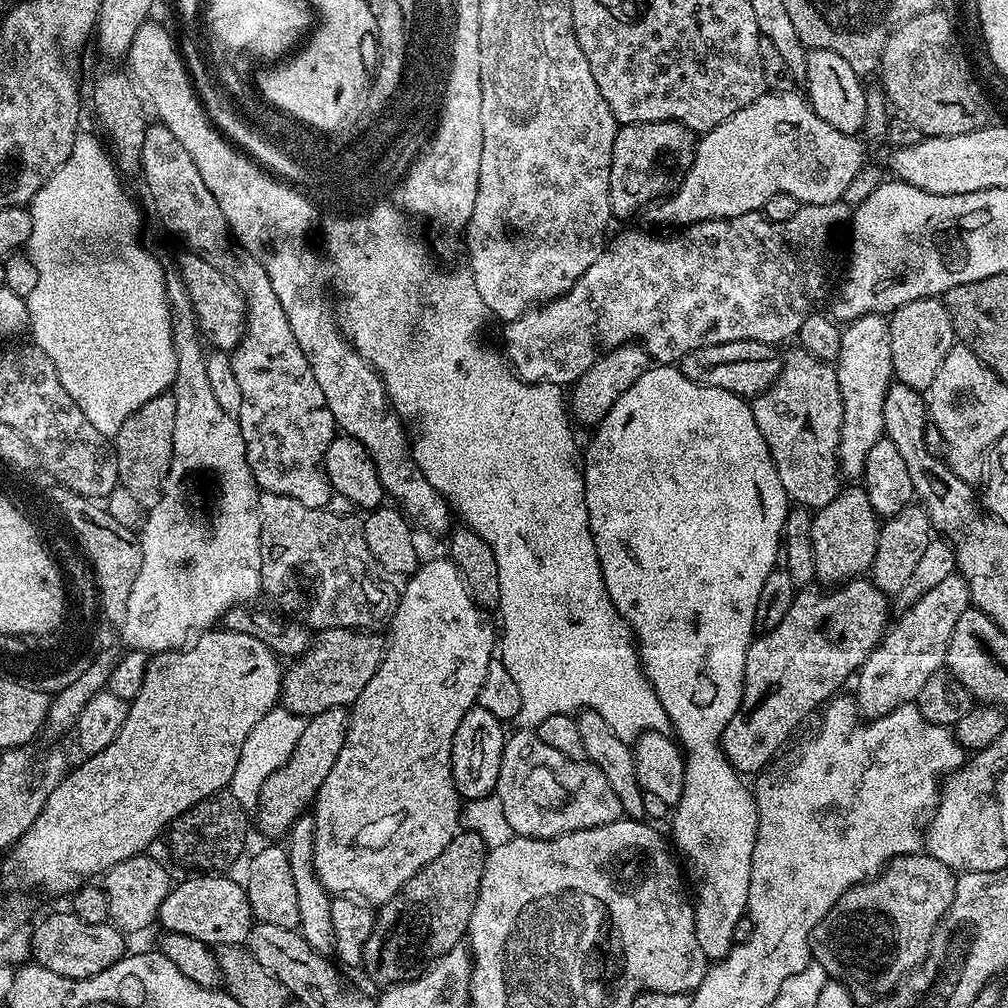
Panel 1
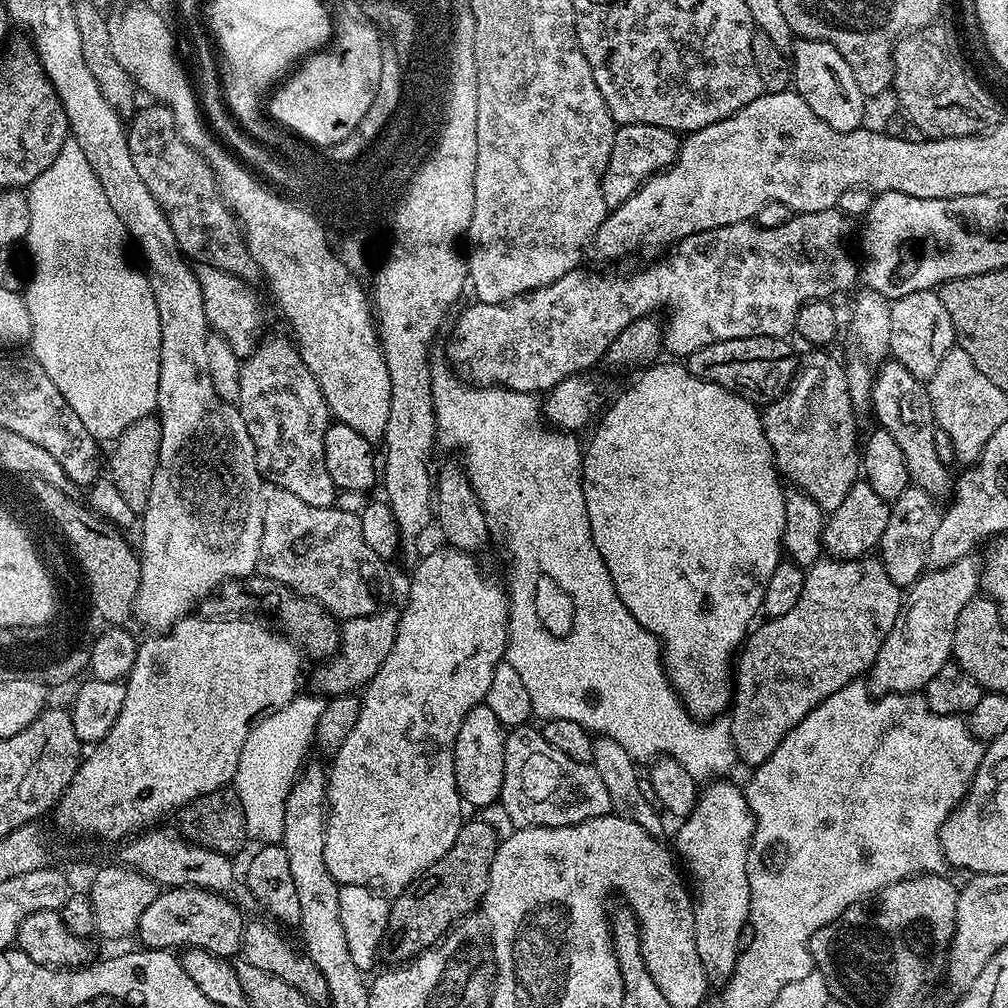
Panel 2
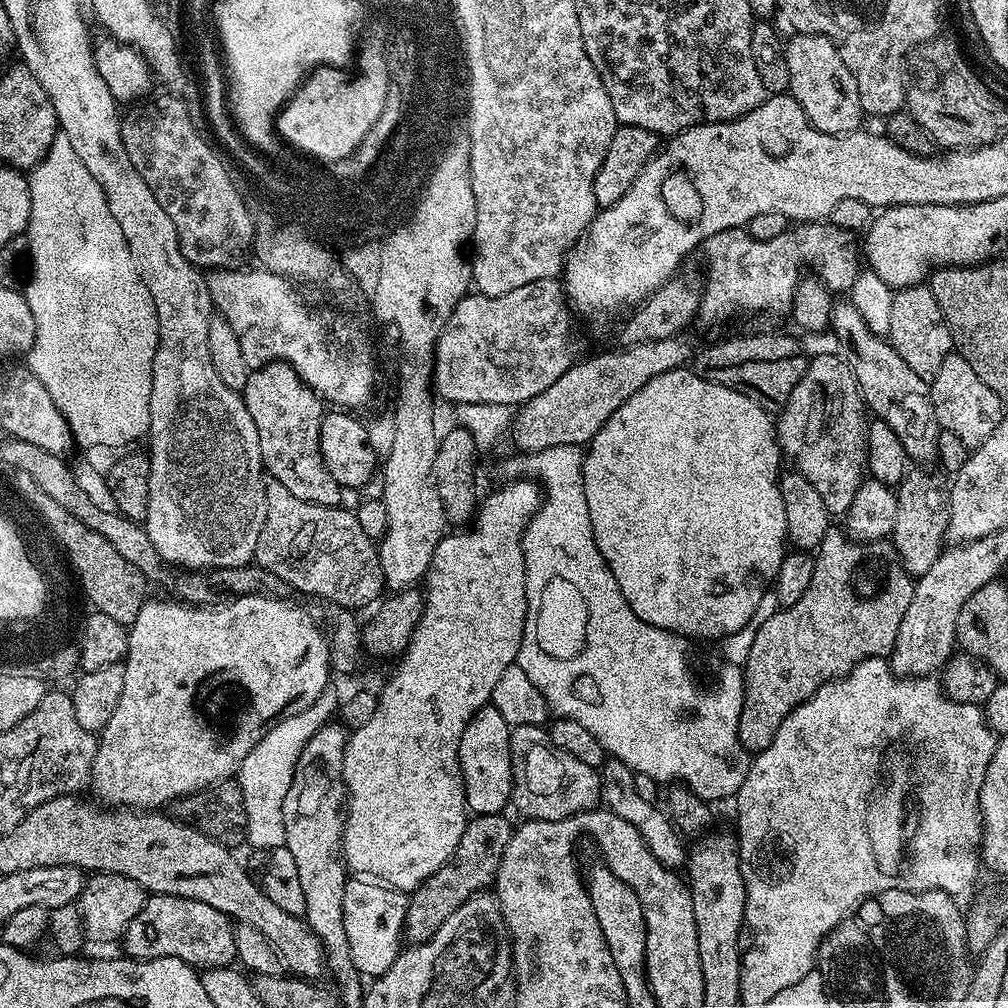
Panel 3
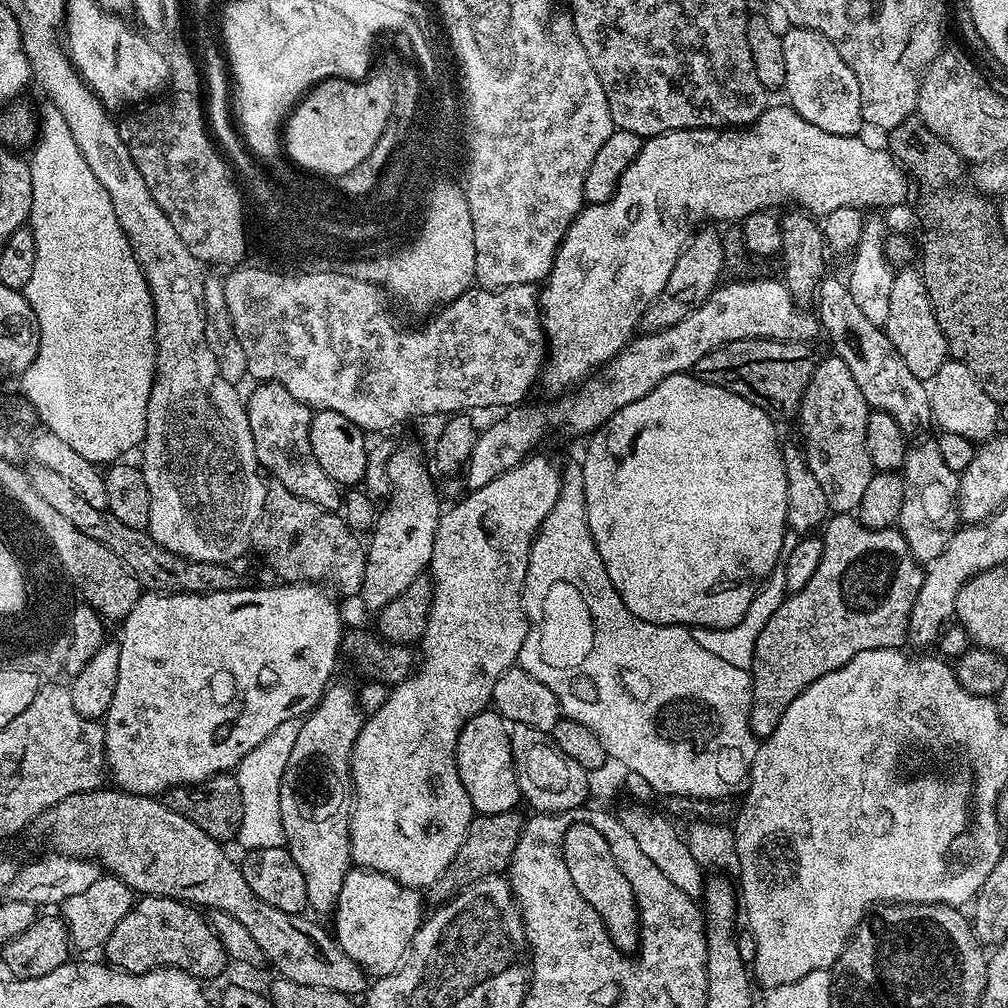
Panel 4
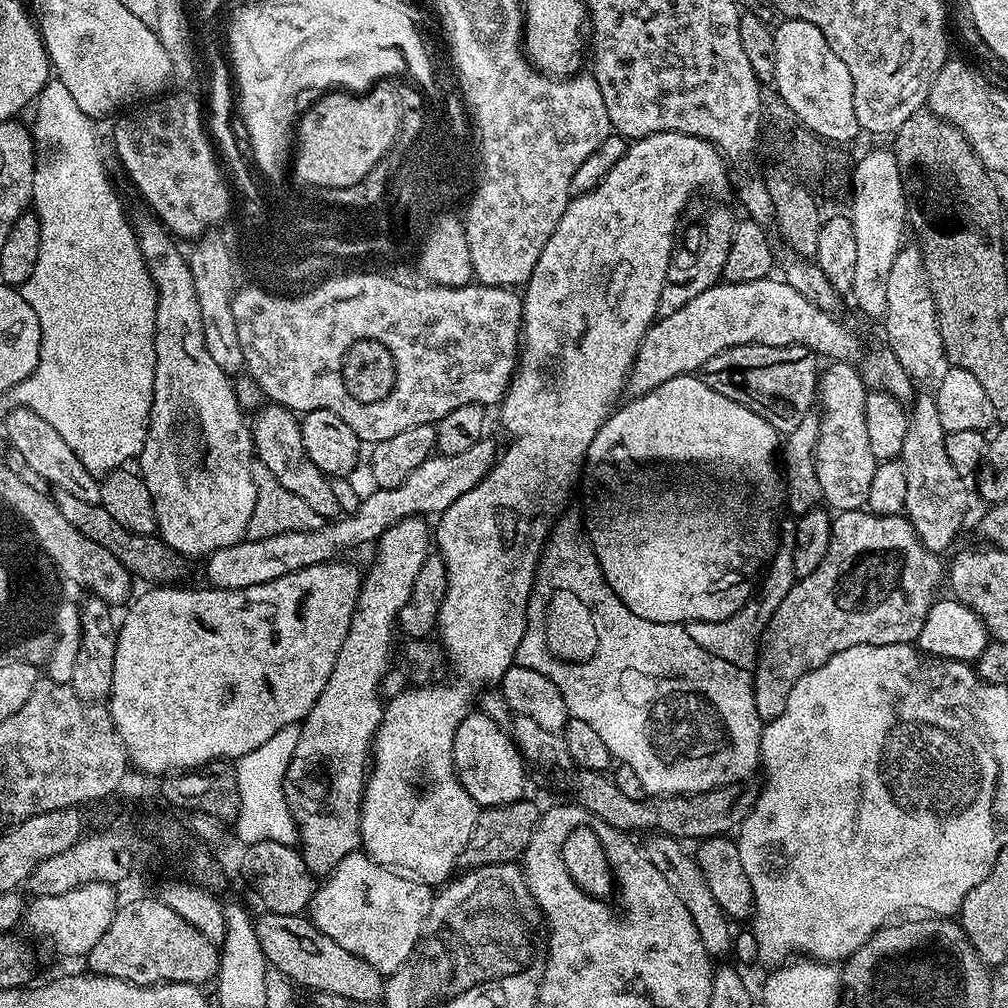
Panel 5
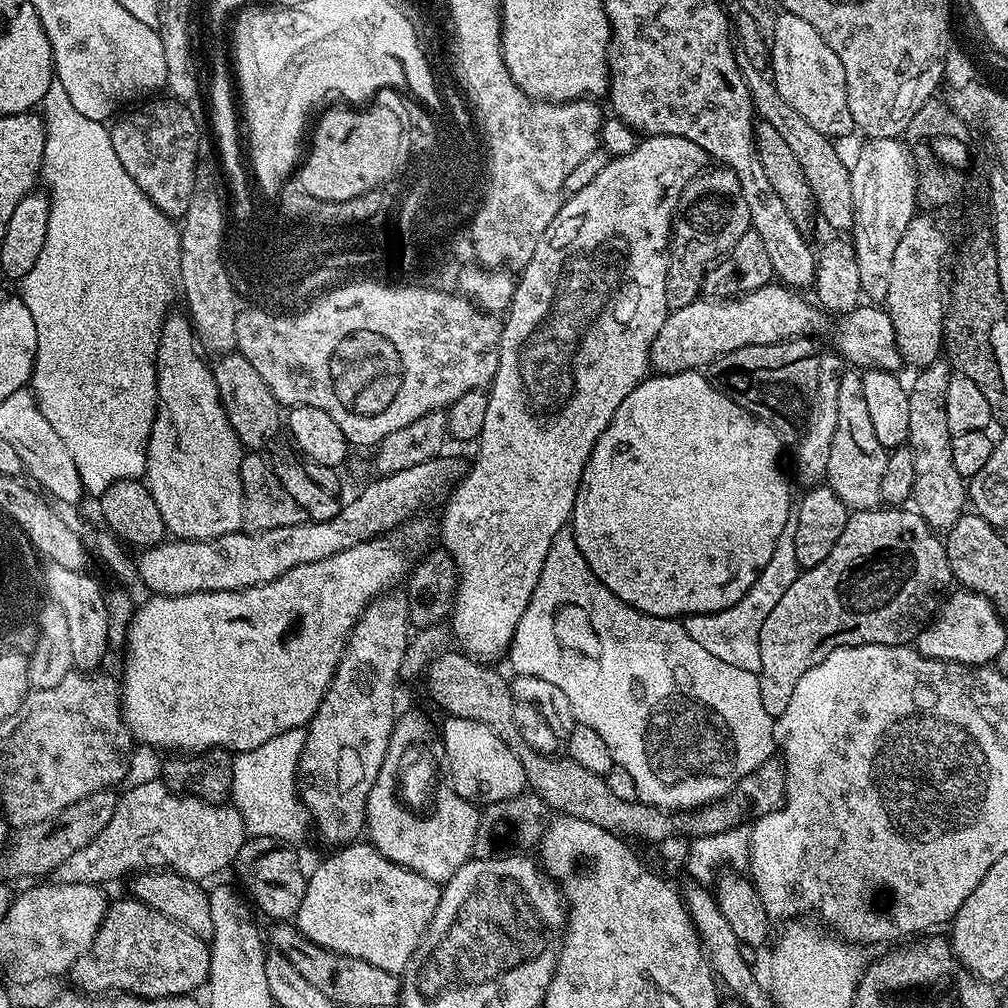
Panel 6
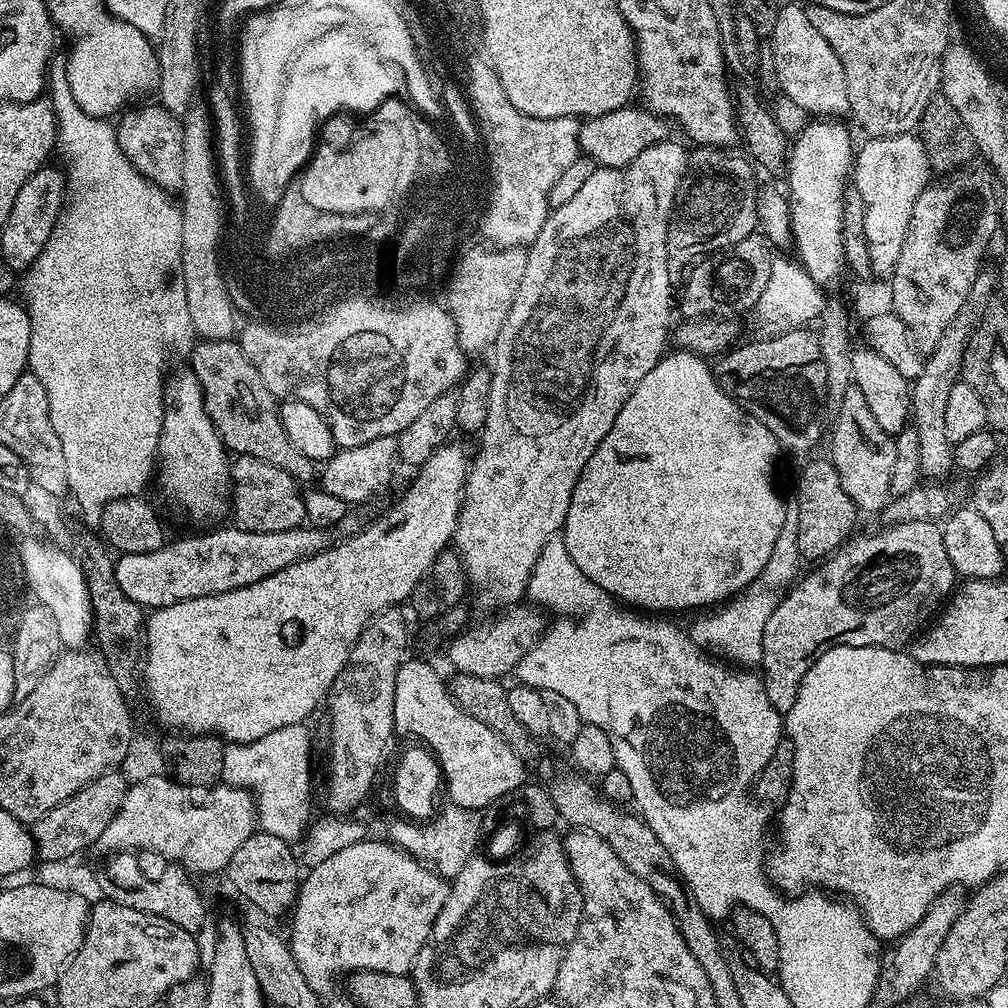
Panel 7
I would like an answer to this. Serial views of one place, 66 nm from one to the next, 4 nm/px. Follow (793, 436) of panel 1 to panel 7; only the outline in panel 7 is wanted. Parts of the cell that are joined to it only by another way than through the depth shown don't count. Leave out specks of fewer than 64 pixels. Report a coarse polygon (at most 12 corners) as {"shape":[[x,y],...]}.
{"shape":[[846,390],[830,459],[861,513],[892,496],[895,439]]}

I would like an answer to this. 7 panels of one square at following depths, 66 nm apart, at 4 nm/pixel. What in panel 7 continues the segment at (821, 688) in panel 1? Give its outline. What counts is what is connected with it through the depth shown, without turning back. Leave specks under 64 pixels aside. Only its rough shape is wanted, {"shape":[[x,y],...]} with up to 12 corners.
{"shape":[[941,525],[853,535],[777,599],[782,714],[847,644],[899,649],[951,597]]}

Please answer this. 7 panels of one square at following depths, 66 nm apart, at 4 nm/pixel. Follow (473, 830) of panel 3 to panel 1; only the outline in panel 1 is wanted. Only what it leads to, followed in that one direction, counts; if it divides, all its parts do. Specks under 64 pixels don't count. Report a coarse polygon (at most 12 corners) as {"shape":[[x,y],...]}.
{"shape":[[461,830],[379,905],[363,971],[420,975],[465,939],[486,847]]}

